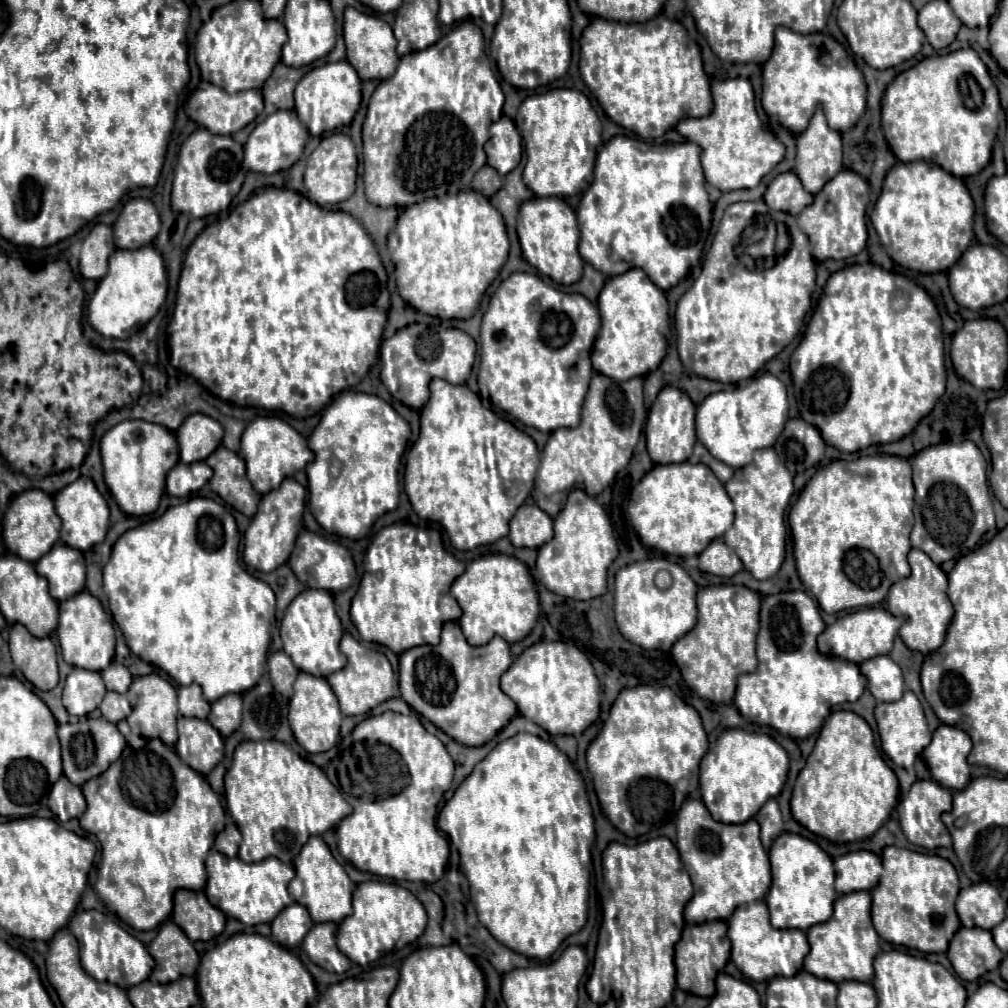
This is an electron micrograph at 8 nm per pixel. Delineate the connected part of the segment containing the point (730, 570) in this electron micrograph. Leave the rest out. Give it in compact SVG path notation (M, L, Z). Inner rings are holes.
M713 540L701 554L699 554L699 570L715 574L715 576L733 576L743 568L739 556L721 540Z

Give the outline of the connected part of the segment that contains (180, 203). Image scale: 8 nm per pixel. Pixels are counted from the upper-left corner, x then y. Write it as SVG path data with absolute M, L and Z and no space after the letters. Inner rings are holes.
M197 128L179 150L179 162L175 168L171 208L191 218L205 218L219 210L225 210L233 196L239 192L247 170L241 166L243 146L231 136L211 134L205 128Z

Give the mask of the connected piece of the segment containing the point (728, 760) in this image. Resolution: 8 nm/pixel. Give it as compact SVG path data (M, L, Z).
M729 728L717 738L713 752L707 756L701 760L701 798L711 816L715 816L715 820L723 820L725 824L741 824L743 820L753 818L769 798L779 796L787 780L787 752L767 734Z

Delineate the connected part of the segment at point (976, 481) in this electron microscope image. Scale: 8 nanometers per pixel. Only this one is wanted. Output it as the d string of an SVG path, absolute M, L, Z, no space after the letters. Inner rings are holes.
M941 442L921 450L911 460L915 484L915 526L911 546L931 556L935 564L959 558L975 548L979 538L995 526L993 504L987 486L987 462L971 442Z

